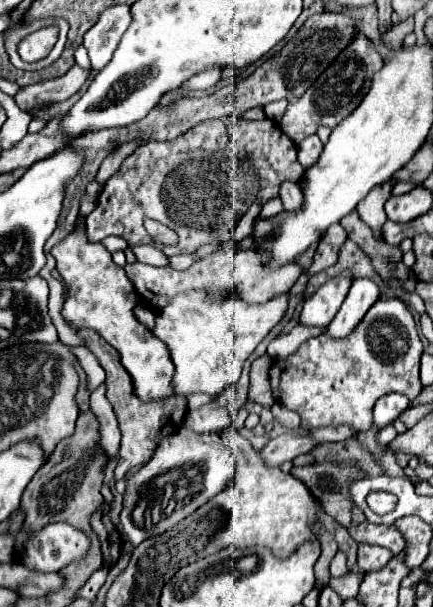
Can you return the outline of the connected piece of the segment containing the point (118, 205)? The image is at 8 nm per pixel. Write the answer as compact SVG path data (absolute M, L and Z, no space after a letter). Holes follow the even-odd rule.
M231 117L207 119L207 121L199 123L195 129L189 129L187 133L183 133L183 135L171 139L171 141L147 141L147 143L143 143L141 147L137 147L137 149L123 161L121 169L105 183L103 193L101 193L99 199L97 199L95 211L87 217L87 233L89 233L91 241L103 241L103 239L109 237L109 235L119 235L119 237L123 237L123 239L129 243L129 247L135 247L135 245L139 245L139 243L149 243L149 245L159 247L159 249L161 249L165 255L169 255L169 257L171 257L171 255L179 255L179 253L193 253L193 251L195 251L197 247L201 247L201 245L229 241L229 239L233 237L233 233L235 233L235 227L237 227L239 219L251 209L251 205L263 207L263 203L267 203L269 199L279 197L279 189L281 189L281 183L283 183L283 181L299 181L301 177L303 177L303 167L301 167L299 161L297 161L297 147L295 147L295 143L293 143L293 141L279 129L279 125L273 123L271 119L263 119L263 121L243 121L243 119L231 119ZM245 145L259 145L259 159L245 159L245 149L247 149ZM145 219L155 219L155 221L159 221L159 223L171 227L171 229L179 235L177 245L159 245L159 243L155 243L155 241L147 235L147 231L145 231L145 227L143 227L143 221L145 221Z

